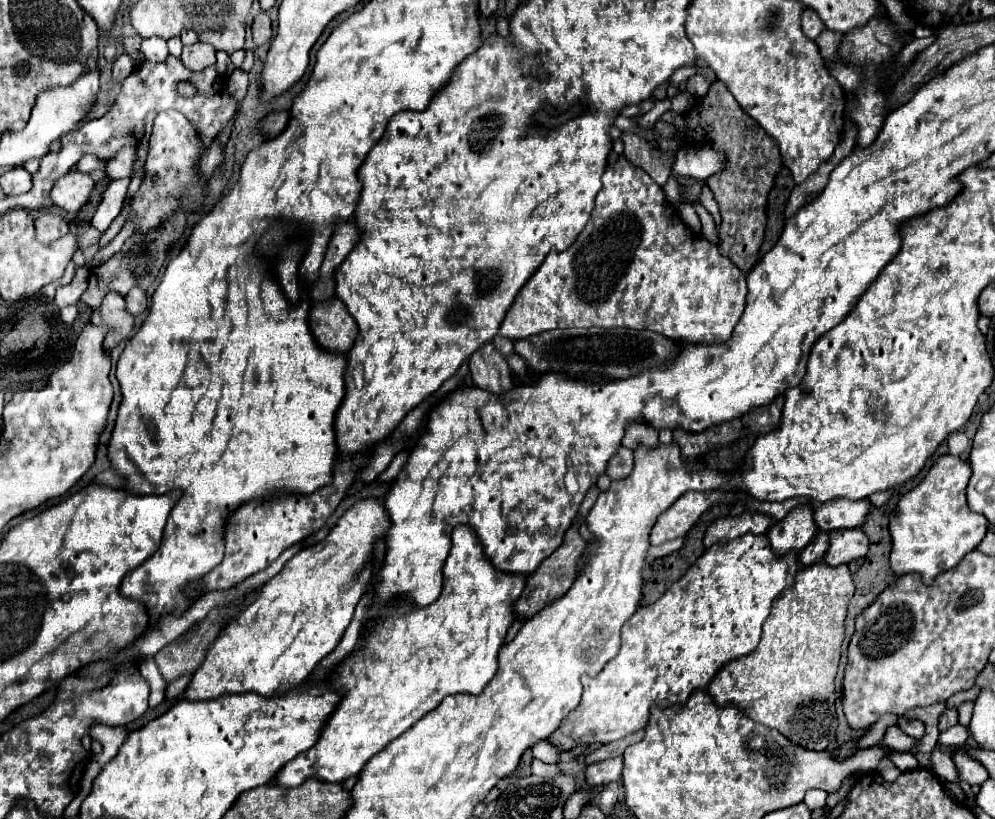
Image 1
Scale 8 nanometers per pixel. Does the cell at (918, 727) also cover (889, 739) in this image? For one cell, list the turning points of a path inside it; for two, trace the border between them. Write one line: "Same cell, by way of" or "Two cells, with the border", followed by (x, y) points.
Two cells, with the border (897, 724), (900, 727), (900, 730), (904, 732), (904, 734), (911, 736), (912, 738), (914, 738), (914, 740), (917, 741)

